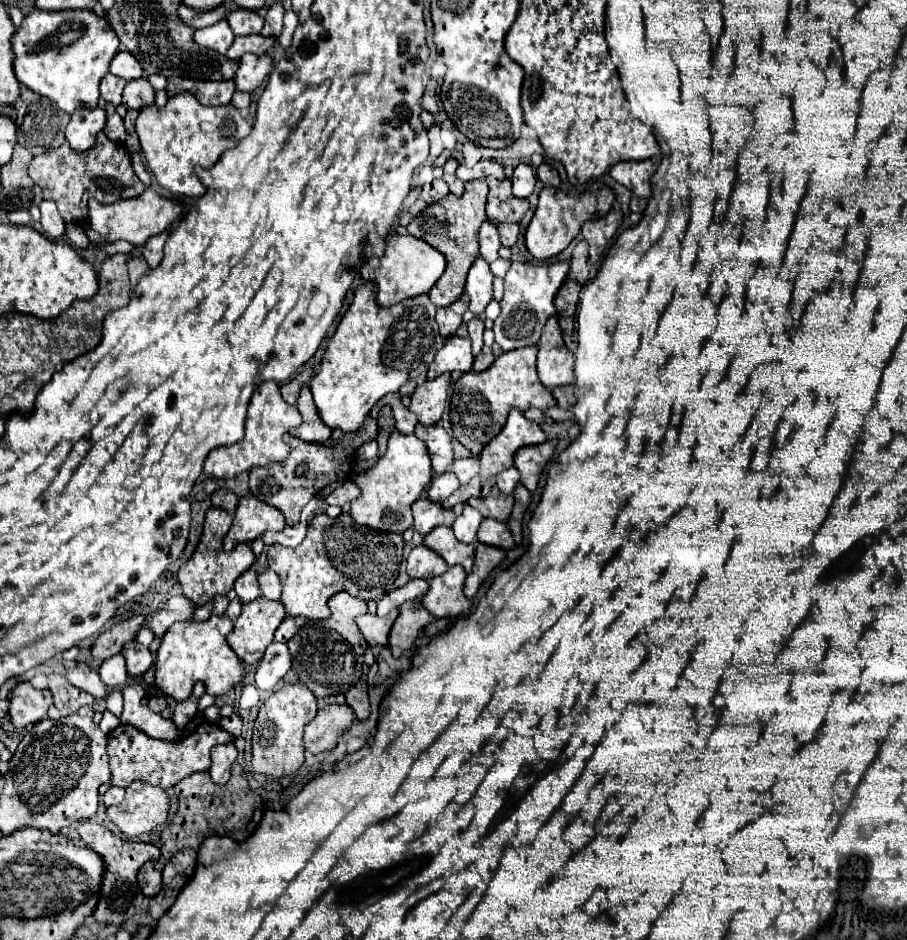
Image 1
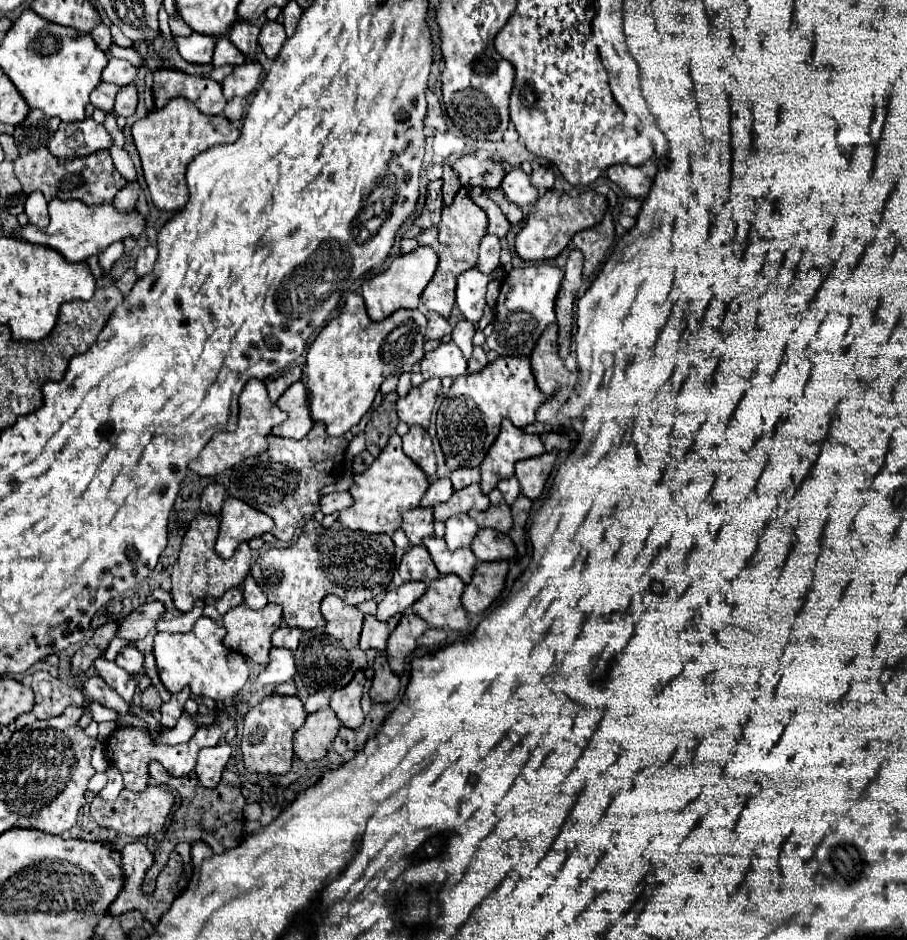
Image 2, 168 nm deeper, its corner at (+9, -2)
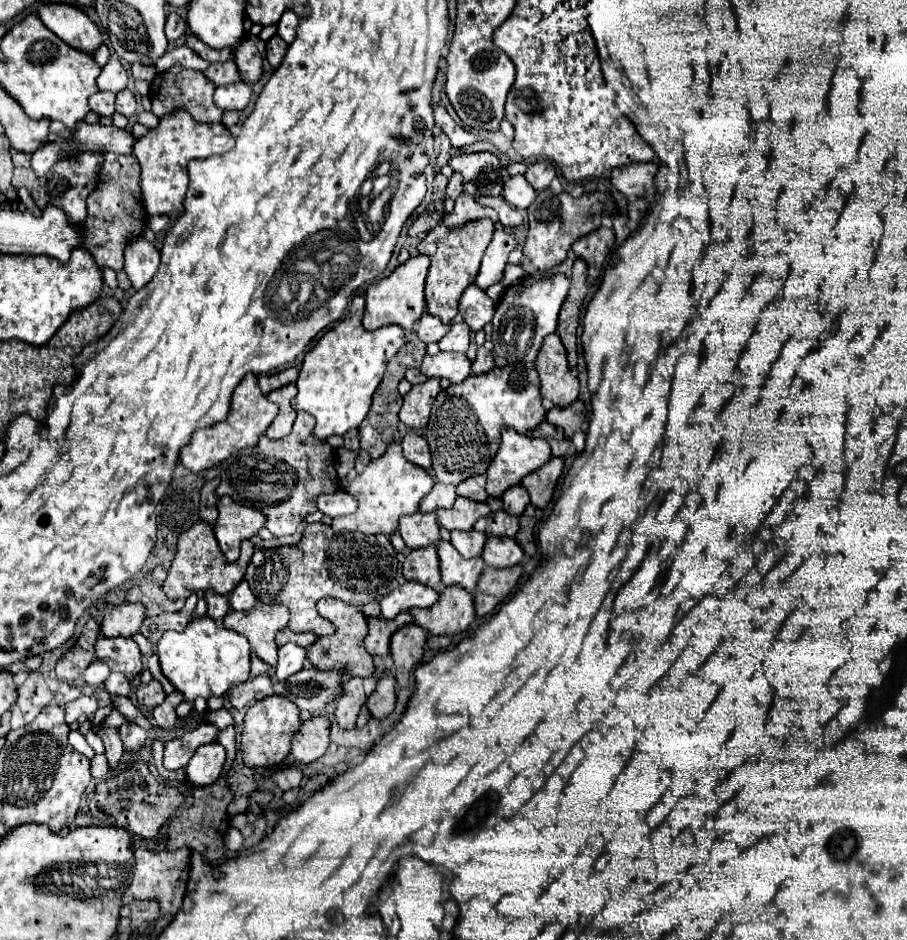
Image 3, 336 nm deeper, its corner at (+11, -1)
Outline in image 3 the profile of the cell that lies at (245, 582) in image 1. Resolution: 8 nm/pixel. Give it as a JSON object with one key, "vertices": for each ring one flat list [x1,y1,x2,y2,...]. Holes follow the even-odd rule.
{"vertices":[[205,590,205,600,207,600,207,604,209,604,207,616,213,618,213,620,221,620,221,618,231,610,231,604,229,604,227,596,217,594,215,590]]}

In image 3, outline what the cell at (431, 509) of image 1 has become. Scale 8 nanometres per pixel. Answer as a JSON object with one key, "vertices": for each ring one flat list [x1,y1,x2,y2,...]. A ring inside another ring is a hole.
{"vertices":[[415,512,401,516,399,532,409,548,431,546,439,540,439,524,435,512]]}

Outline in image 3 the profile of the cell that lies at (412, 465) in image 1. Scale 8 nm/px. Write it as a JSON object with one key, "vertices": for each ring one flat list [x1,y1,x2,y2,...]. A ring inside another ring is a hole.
{"vertices":[[393,442,393,444,389,444,387,452,381,458,371,460,369,466,363,470,363,474,359,474,347,486,347,492,353,498,357,498,359,506,353,514,335,518,331,522,331,528,335,532,355,530,361,534,385,534,385,536,389,536,397,530,397,522,403,514,413,514,419,510,419,500,431,488,433,488,433,480,429,478,429,474,423,468,409,464,409,460,405,460,401,454,401,444]]}

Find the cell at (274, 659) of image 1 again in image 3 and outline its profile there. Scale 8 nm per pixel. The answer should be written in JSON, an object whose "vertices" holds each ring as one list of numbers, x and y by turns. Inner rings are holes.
{"vertices":[[285,644,279,648,279,664,277,664,277,680,287,680,295,672,303,668,307,660,305,648,297,644]]}

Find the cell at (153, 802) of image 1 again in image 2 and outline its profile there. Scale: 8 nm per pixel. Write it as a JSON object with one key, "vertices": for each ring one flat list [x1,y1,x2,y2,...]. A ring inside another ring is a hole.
{"vertices":[[147,787,143,793,131,793,123,789,115,801,103,801,101,797,95,797,91,803,91,817,99,827,107,827,117,833,125,833,129,837,155,835,157,831,163,829,173,803,175,803,173,793,163,787]]}

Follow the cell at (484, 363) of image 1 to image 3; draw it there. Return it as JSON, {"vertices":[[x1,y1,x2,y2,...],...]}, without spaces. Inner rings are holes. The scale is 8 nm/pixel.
{"vertices":[[479,346,479,348,477,348,477,356,475,356,473,364,471,364,471,370,483,374,483,372,489,372,493,366,495,366,495,362,493,362,493,352,489,352,489,350,485,350,483,346]]}

